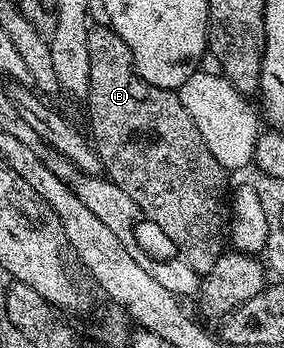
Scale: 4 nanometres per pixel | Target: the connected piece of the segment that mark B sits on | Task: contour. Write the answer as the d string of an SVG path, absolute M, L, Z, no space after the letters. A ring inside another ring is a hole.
M91 25L87 32L89 71L91 72L88 102L90 102L90 130L94 133L94 136L92 135L92 145L97 150L98 155L102 157L102 168L105 177L109 178L111 182L115 182L120 188L124 188L124 192L128 192L128 196L132 196L132 200L136 200L136 204L141 208L143 215L147 219L151 218L162 229L163 236L178 249L175 251L194 271L200 276L208 275L212 272L212 264L216 264L218 257L224 253L224 202L221 202L218 198L224 197L223 199L225 199L227 197L226 178L228 178L228 172L218 163L216 156L212 156L212 152L208 152L208 144L204 144L196 124L192 124L192 116L188 116L184 104L180 104L177 93L164 88L156 88L152 84L145 82L140 76L136 76L132 52L128 48L128 44L124 44L124 40L120 40L118 33L110 29L109 25L101 25Z

